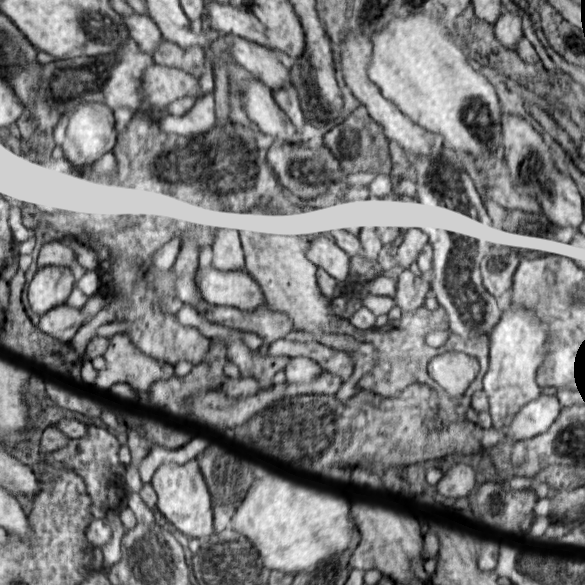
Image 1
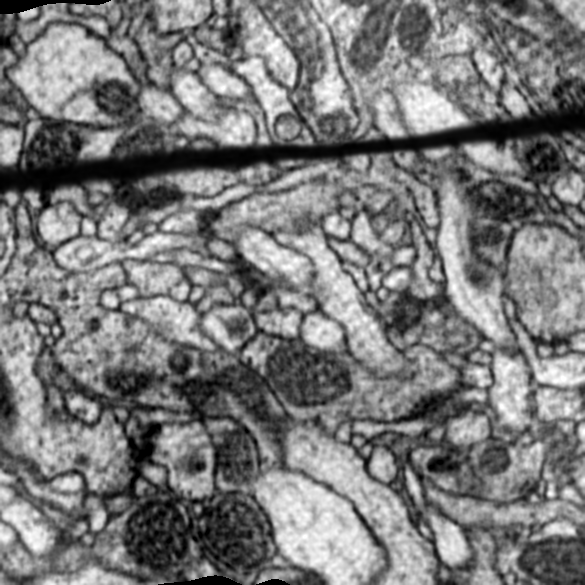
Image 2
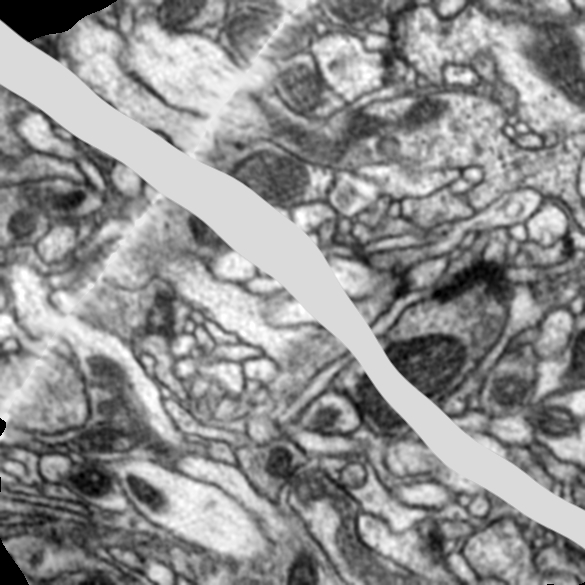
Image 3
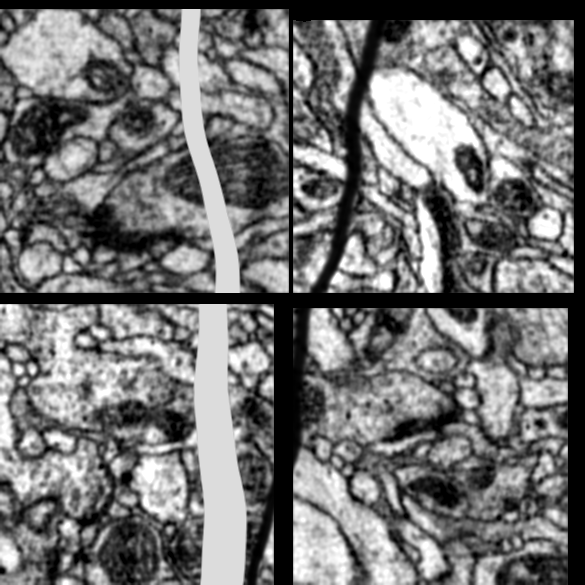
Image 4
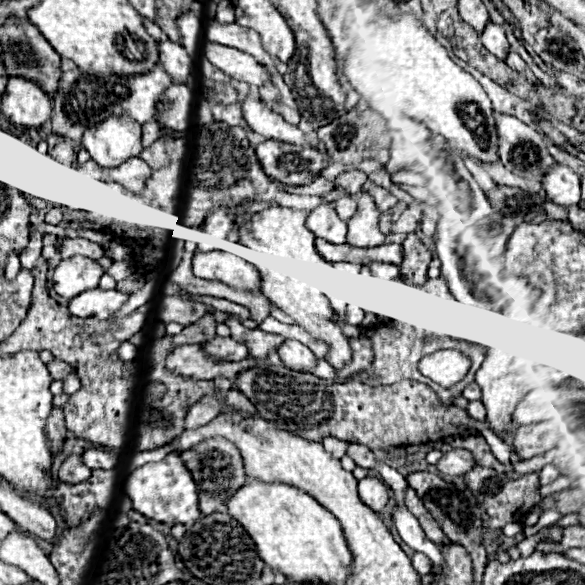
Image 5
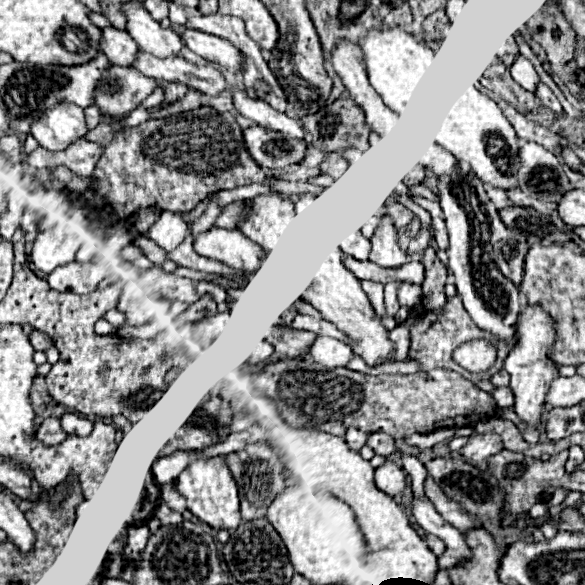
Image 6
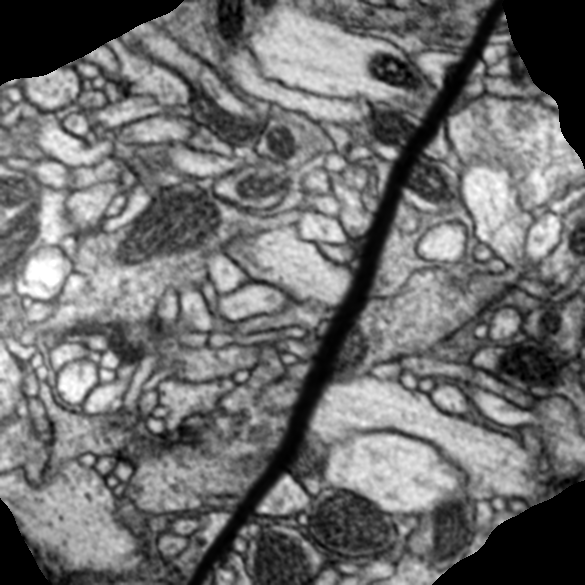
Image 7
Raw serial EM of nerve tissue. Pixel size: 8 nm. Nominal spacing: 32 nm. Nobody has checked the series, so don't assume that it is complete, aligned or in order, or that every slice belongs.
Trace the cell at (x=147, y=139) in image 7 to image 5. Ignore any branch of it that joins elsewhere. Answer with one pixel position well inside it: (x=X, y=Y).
(x=240, y=65)

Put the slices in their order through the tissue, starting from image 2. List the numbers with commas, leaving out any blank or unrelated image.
2, 3, 4, 6, 5, 7, 1

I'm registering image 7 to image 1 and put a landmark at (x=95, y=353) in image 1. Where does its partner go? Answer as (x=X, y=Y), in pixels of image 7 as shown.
(x=150, y=406)

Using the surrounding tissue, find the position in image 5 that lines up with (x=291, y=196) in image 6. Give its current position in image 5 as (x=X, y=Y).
(x=304, y=211)

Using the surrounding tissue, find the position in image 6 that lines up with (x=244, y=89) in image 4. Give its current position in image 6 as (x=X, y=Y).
(x=198, y=58)

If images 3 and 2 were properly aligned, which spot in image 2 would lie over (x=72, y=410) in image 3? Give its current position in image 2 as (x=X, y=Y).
(x=528, y=244)

